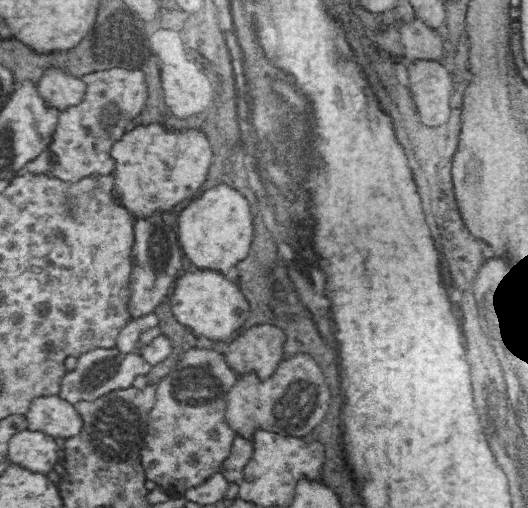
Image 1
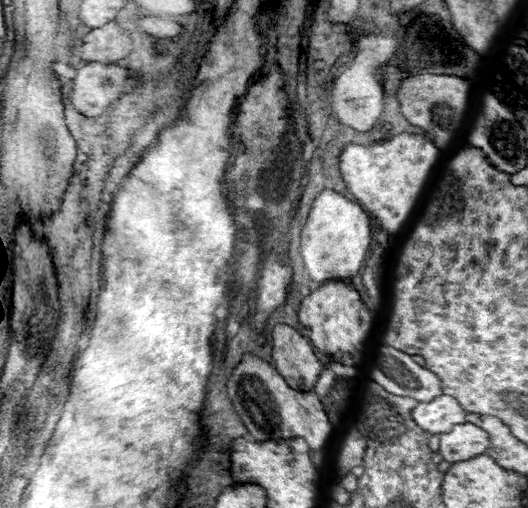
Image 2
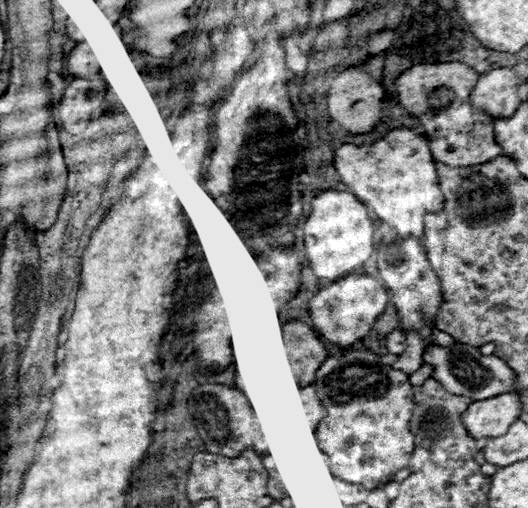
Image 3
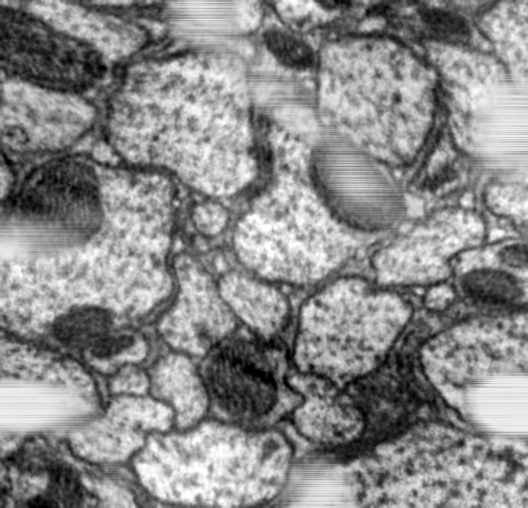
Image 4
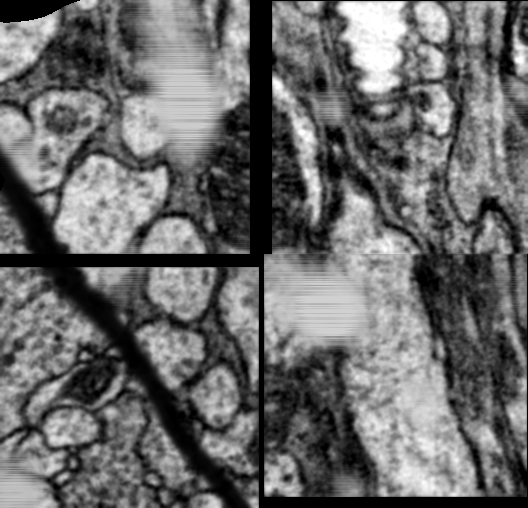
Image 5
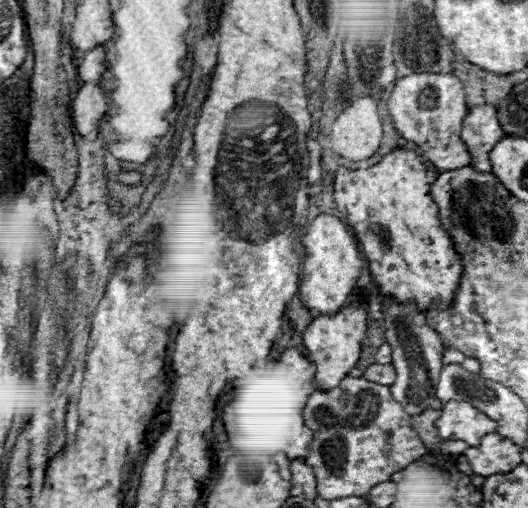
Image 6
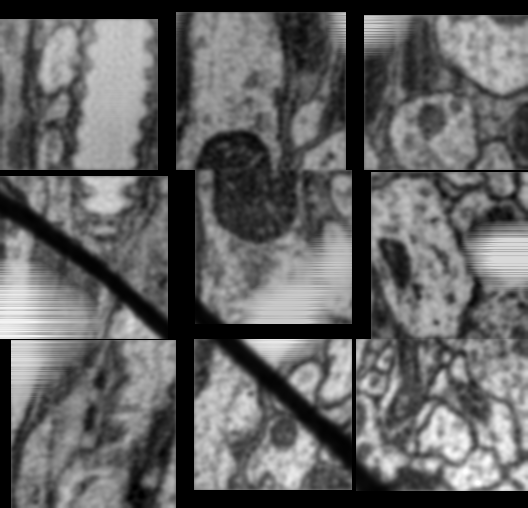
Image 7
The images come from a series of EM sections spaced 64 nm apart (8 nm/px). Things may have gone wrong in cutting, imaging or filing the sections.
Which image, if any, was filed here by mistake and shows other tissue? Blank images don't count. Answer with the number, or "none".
4

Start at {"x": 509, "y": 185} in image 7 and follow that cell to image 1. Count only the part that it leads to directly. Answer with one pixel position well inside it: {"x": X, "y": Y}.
{"x": 62, "y": 91}

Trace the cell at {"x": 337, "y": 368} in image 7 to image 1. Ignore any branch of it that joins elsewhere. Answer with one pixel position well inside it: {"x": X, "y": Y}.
{"x": 204, "y": 300}

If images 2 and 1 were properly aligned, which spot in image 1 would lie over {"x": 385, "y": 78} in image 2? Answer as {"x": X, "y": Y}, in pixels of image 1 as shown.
{"x": 154, "y": 72}

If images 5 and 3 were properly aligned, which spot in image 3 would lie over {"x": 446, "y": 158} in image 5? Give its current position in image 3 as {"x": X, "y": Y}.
{"x": 67, "y": 158}

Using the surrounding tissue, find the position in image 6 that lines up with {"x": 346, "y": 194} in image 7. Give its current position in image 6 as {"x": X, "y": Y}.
{"x": 351, "y": 195}

